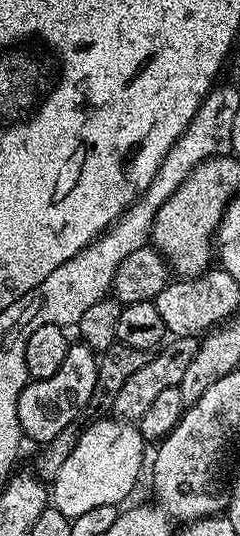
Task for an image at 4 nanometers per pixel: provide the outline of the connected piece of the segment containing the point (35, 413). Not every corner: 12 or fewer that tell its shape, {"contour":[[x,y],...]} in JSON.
{"contour":[[72,344],[61,368],[28,381],[19,426],[46,444],[91,406],[96,351]]}

